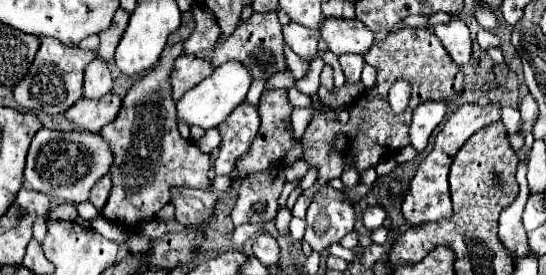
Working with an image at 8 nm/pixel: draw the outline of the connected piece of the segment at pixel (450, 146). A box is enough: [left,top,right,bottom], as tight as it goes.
[402,103,500,225]

